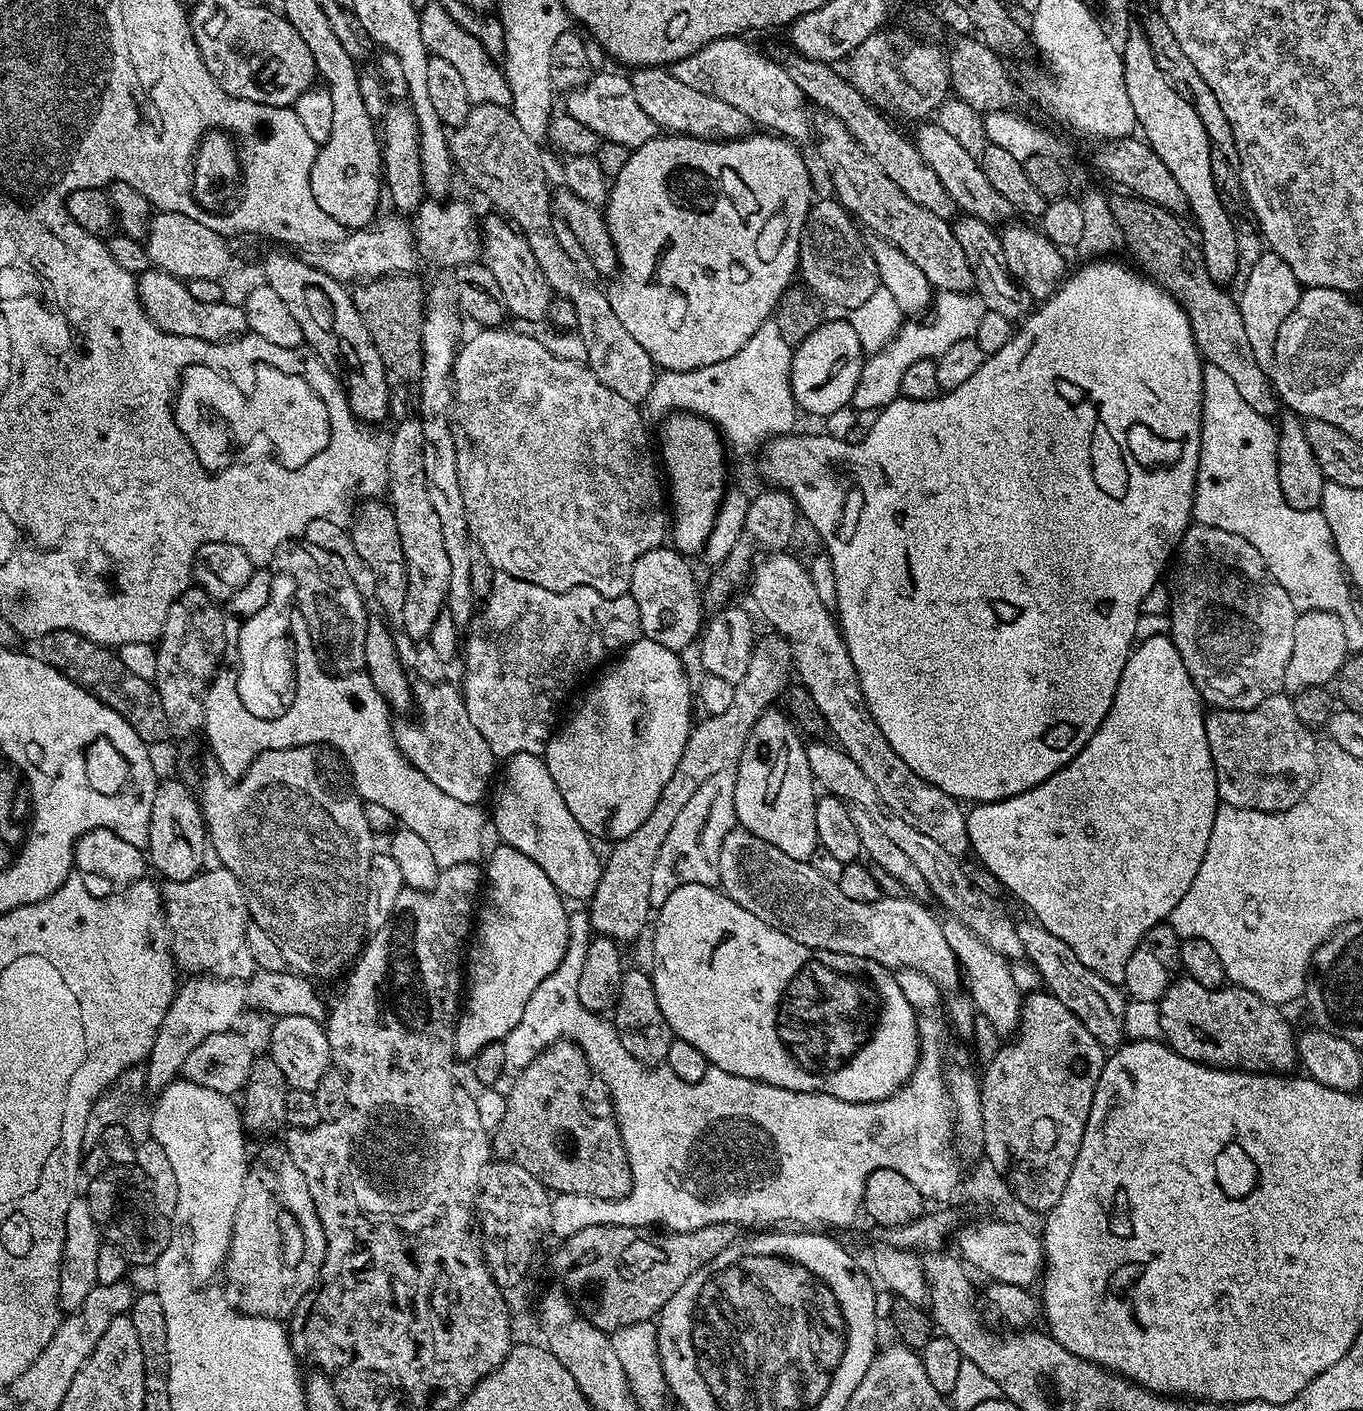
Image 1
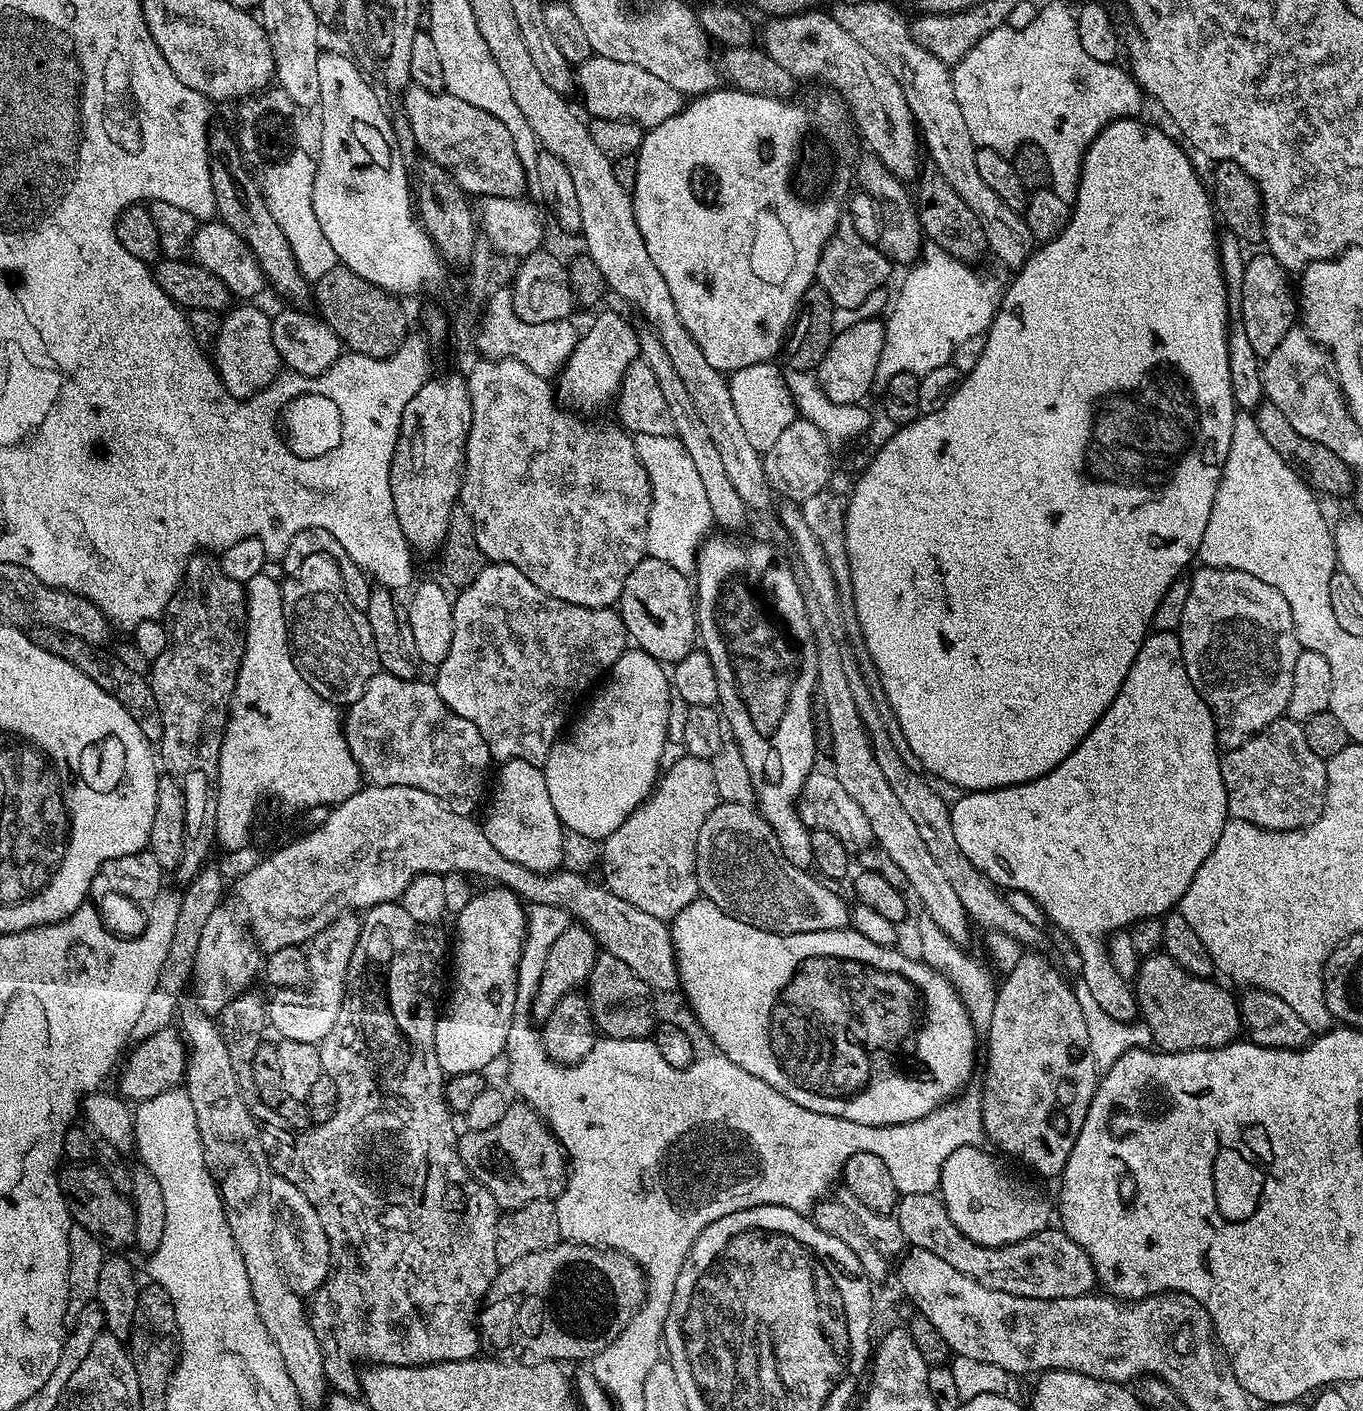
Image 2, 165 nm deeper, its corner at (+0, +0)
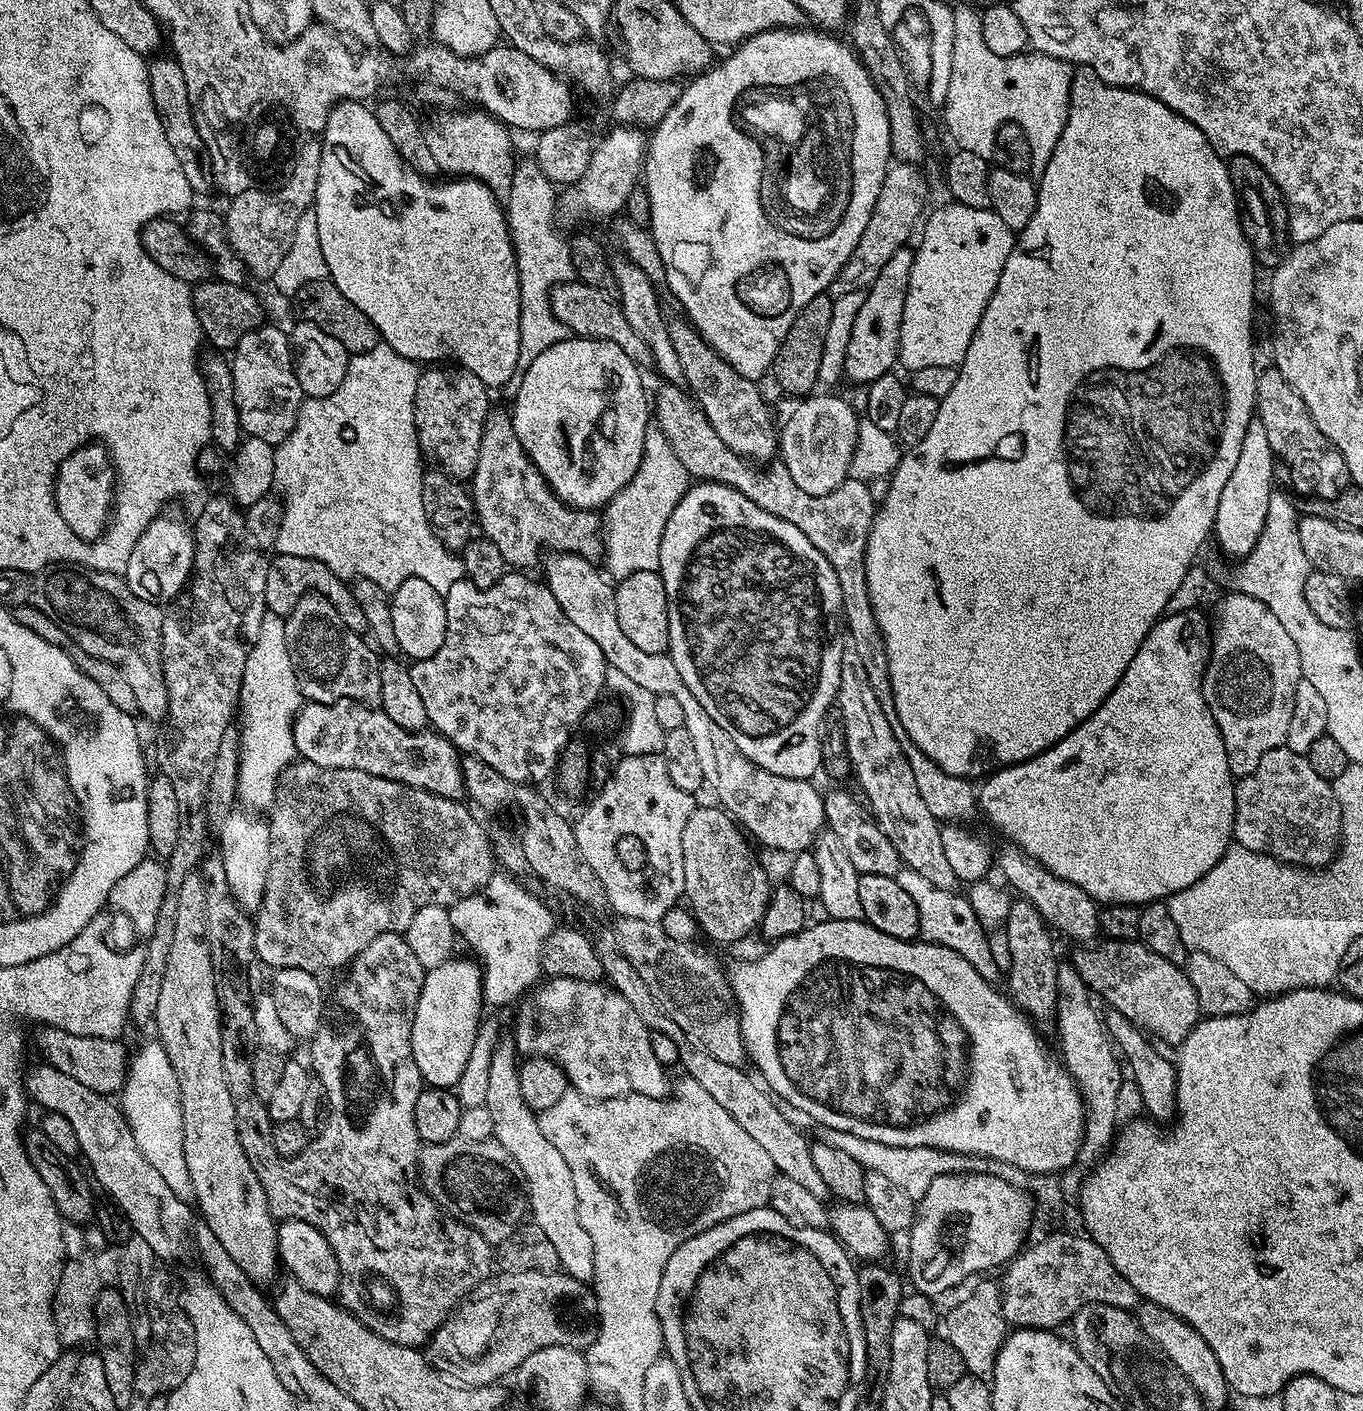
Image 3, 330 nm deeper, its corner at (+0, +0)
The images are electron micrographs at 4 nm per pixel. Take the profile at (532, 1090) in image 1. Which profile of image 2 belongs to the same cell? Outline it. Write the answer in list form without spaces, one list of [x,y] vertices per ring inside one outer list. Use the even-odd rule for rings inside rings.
[[[513,1103],[502,1122],[490,1130],[465,1131],[459,1137],[464,1169],[482,1185],[501,1209],[521,1208],[535,1200],[552,1200],[564,1189],[566,1153],[551,1128],[528,1103]]]

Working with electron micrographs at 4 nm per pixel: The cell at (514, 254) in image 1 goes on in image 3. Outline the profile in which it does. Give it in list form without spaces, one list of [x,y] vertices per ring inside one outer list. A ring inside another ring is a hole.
[[[564,280],[557,284],[560,285],[553,285],[549,291],[551,309],[554,310],[554,316],[566,325],[575,337],[612,341],[616,346],[621,346],[637,366],[644,368],[652,364],[651,350],[622,314],[619,301],[611,293],[600,291],[597,287],[586,286],[577,280]]]

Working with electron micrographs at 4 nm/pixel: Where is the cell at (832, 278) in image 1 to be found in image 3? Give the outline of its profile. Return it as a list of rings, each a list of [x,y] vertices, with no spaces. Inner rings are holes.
[[[896,162],[889,167],[882,182],[882,190],[878,190],[878,202],[874,202],[870,222],[866,222],[866,230],[862,230],[862,238],[858,238],[854,254],[846,258],[846,266],[842,266],[842,270],[834,278],[827,295],[835,298],[842,294],[854,294],[854,290],[868,289],[876,281],[878,274],[882,274],[882,266],[886,266],[886,261],[894,255],[894,250],[909,243],[908,239],[911,238],[912,231],[914,236],[925,211],[924,200],[920,197],[924,192],[924,176],[920,171],[915,164]]]

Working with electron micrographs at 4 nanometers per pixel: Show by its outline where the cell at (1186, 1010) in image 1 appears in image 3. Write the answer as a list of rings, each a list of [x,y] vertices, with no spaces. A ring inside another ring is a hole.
[[[1104,938],[1099,943],[1077,948],[1080,949],[1076,957],[1071,957],[1070,963],[1077,968],[1085,986],[1096,996],[1100,995],[1111,1011],[1125,1016],[1135,1028],[1155,1038],[1161,1045],[1183,1044],[1189,1030],[1202,1019],[1198,994],[1194,994],[1194,986],[1190,986],[1183,967],[1166,962],[1162,954],[1154,954],[1154,950],[1140,943],[1139,939]]]

